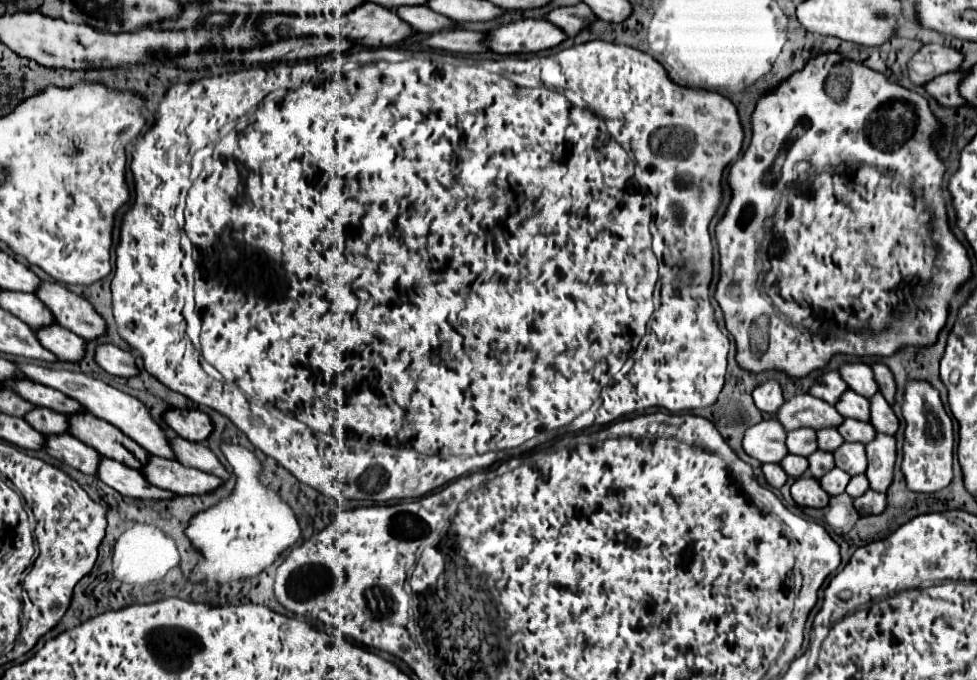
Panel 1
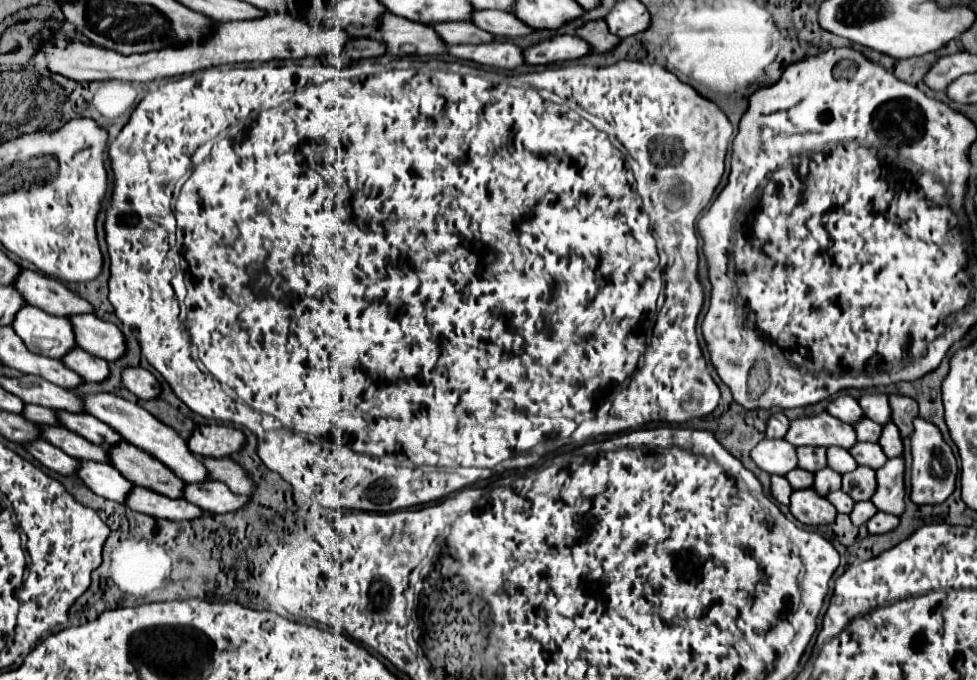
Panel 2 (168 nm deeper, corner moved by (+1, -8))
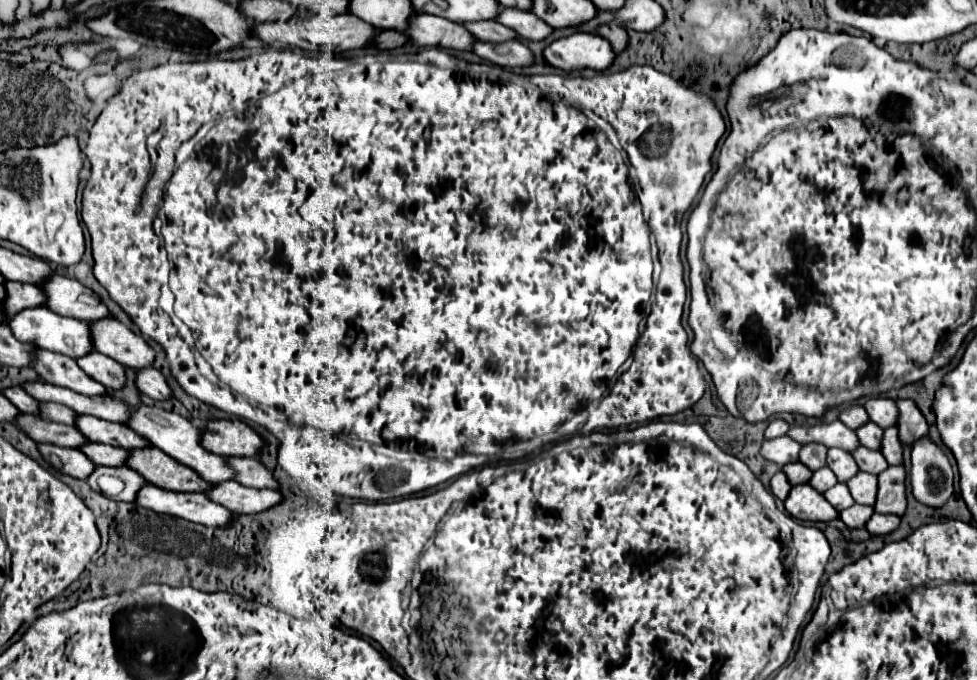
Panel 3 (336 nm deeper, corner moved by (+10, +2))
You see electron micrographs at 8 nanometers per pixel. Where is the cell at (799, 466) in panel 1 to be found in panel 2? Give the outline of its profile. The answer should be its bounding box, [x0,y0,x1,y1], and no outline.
[785,467,813,489]

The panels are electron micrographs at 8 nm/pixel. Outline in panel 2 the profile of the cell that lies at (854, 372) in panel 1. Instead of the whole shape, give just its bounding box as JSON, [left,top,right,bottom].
[859,393,891,425]

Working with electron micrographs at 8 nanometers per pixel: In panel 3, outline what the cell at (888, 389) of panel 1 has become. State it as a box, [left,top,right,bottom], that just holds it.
[898,399,928,445]

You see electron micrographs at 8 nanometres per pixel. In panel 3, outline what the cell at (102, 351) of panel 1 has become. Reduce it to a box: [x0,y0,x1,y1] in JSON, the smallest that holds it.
[136,367,172,399]

